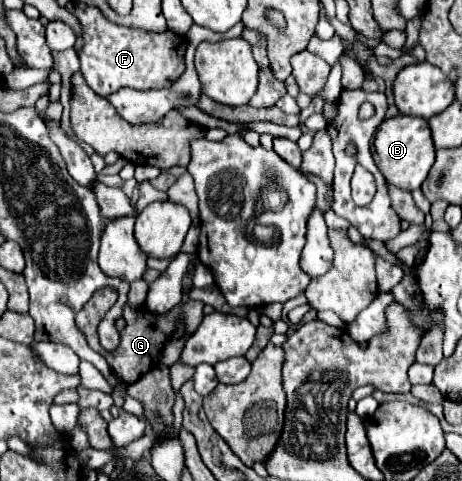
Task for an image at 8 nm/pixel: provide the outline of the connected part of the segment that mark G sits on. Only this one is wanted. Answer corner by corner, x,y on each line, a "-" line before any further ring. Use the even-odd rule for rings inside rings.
188,300
188,302
180,302
174,310
166,312
166,314
154,314
150,312
146,306
142,308
132,308
128,302
123,308
123,318
126,321
126,328
122,330
120,334
120,346
114,350
114,352
106,352
100,342
98,342
98,334
96,334
96,324
80,324
82,322
82,312
78,312
78,318
76,318
76,326
86,334
86,340
88,340
88,346
96,352
100,352
106,362
110,364
110,368
114,370
116,378
124,384
134,384
136,380
140,380
146,372
150,372
152,368
158,366
160,362
160,356
162,356
162,350
164,350
164,344
172,338
172,334
176,332
176,326
178,322
184,322
184,328
194,332
204,316
202,312
204,304
198,302
198,300

